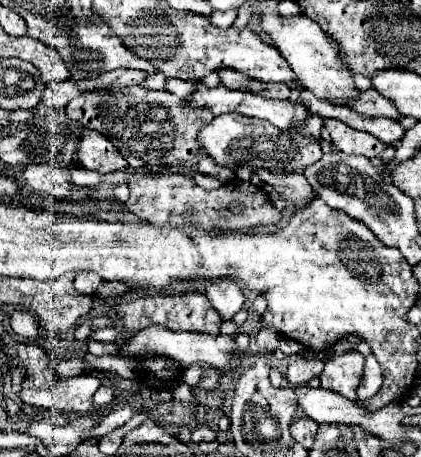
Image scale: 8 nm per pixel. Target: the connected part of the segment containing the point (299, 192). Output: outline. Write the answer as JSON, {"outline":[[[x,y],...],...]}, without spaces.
{"outline":[[[257,170],[255,172],[263,182],[275,186],[275,190],[289,202],[295,202],[297,208],[303,208],[307,202],[315,198],[315,192],[311,190],[307,178],[303,174],[273,174],[269,170]]]}

